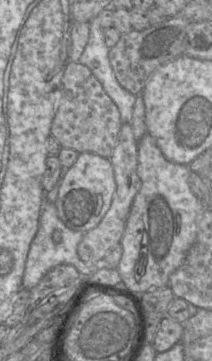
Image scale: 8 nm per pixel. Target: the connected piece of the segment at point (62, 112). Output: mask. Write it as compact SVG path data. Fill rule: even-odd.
M68 62L61 79L62 96L52 120L50 136L55 138L62 148L69 148L80 153L94 153L110 158L119 138L122 121L119 110L112 99L104 91L99 80L85 65Z

